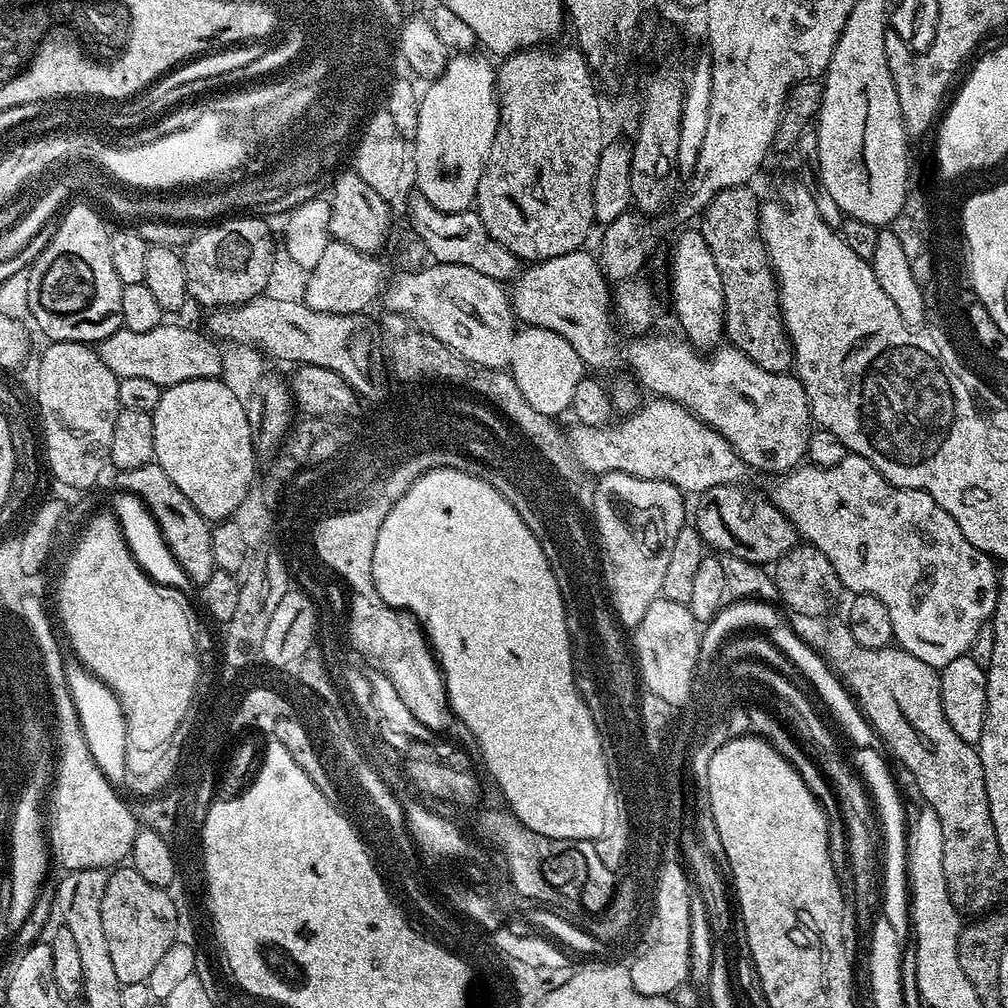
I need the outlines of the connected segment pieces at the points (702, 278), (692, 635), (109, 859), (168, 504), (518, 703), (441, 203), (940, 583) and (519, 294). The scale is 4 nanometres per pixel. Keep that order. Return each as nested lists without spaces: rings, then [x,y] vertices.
[[[699,230],[682,233],[672,248],[672,304],[676,307],[676,320],[684,331],[681,332],[683,339],[692,347],[712,350],[725,339],[722,274],[718,274],[714,254],[710,254]]]
[[[663,598],[650,603],[650,608],[636,626],[636,634],[644,634],[644,638],[635,636],[634,641],[639,679],[645,689],[648,687],[649,693],[658,695],[667,705],[684,706],[692,698],[701,633],[701,625],[696,623],[694,614],[690,614],[688,605]]]
[[[46,610],[22,612],[22,620],[28,623],[31,639],[35,644],[44,644],[44,656],[48,656],[48,672],[52,672],[52,688],[56,688],[56,708],[60,708],[60,724],[64,724],[64,768],[60,768],[60,792],[55,794],[55,805],[51,805],[52,833],[46,836],[47,847],[51,855],[69,872],[86,870],[87,868],[111,869],[129,859],[132,843],[138,831],[138,825],[133,809],[128,809],[120,801],[120,796],[111,782],[103,776],[102,770],[95,764],[87,745],[86,734],[79,722],[78,710],[71,698],[66,674],[60,676],[63,670],[62,654],[56,656],[58,650],[54,634],[48,636],[53,621],[48,620]]]
[[[154,462],[146,466],[134,466],[130,470],[120,472],[119,487],[123,491],[131,492],[138,497],[157,523],[170,554],[177,560],[182,570],[189,576],[192,586],[205,584],[210,579],[210,574],[216,572],[217,566],[214,562],[214,542],[212,541],[213,525],[198,510],[194,510],[194,502],[170,482],[166,470]]]
[[[430,469],[417,478],[414,486],[410,486],[410,490],[402,494],[402,498],[398,498],[398,502],[390,510],[390,514],[386,514],[378,530],[378,542],[374,542],[372,559],[376,595],[382,597],[392,608],[410,612],[420,621],[444,674],[444,685],[448,691],[452,712],[461,725],[472,724],[472,729],[467,735],[474,744],[484,744],[484,752],[480,756],[488,756],[488,761],[482,765],[483,771],[496,772],[491,783],[504,784],[500,792],[508,792],[512,808],[516,808],[516,812],[520,812],[520,816],[524,816],[524,820],[532,824],[532,832],[545,841],[548,839],[566,840],[562,842],[596,842],[596,832],[600,832],[600,820],[604,817],[604,788],[608,788],[608,784],[604,784],[604,764],[600,764],[600,758],[596,756],[596,744],[590,740],[588,722],[584,722],[584,716],[580,716],[580,704],[572,700],[572,680],[566,670],[564,615],[556,612],[559,590],[553,583],[551,568],[546,566],[545,560],[540,556],[540,548],[534,546],[531,538],[526,538],[526,529],[520,520],[520,515],[512,510],[506,498],[482,478],[458,469]]]
[[[456,54],[449,59],[448,65],[444,67],[444,71],[431,81],[432,84],[428,89],[423,89],[420,98],[420,109],[418,110],[418,130],[416,131],[416,139],[410,144],[410,160],[416,163],[416,184],[415,187],[420,193],[426,196],[429,201],[438,210],[442,212],[466,211],[473,207],[476,191],[478,190],[478,182],[484,173],[484,167],[488,165],[488,155],[492,149],[494,142],[494,134],[500,125],[500,101],[496,99],[496,68],[487,60],[489,57],[476,56],[477,54]]]
[[[851,454],[842,462],[838,462],[838,466],[829,468],[797,466],[791,472],[781,475],[777,480],[780,481],[772,489],[767,489],[768,499],[774,506],[778,506],[778,510],[782,510],[782,514],[786,514],[786,518],[796,527],[797,533],[807,543],[822,550],[822,554],[826,554],[826,558],[830,558],[830,566],[834,566],[841,585],[847,591],[849,588],[849,593],[865,592],[878,597],[886,605],[886,610],[890,613],[890,622],[894,626],[894,640],[899,647],[906,649],[910,654],[914,654],[914,658],[926,662],[931,668],[937,670],[946,667],[950,662],[954,662],[954,658],[965,655],[971,649],[974,638],[978,638],[978,630],[982,630],[982,626],[991,621],[992,612],[996,608],[996,599],[1000,593],[998,564],[991,556],[987,556],[982,550],[978,550],[970,542],[966,542],[966,534],[962,534],[962,530],[958,530],[958,522],[954,522],[954,518],[950,518],[950,514],[946,514],[946,510],[942,510],[942,506],[938,506],[938,502],[934,502],[934,498],[930,498],[930,494],[926,494],[922,490],[894,486],[873,464],[866,462],[866,458]]]
[[[577,250],[570,254],[562,254],[558,258],[529,263],[516,276],[510,288],[510,297],[515,319],[521,325],[551,330],[554,334],[566,338],[566,342],[570,342],[570,346],[574,346],[574,350],[578,350],[578,358],[582,358],[585,369],[592,370],[592,368],[611,366],[612,320],[614,321],[612,288],[593,253],[591,256],[588,250]]]

